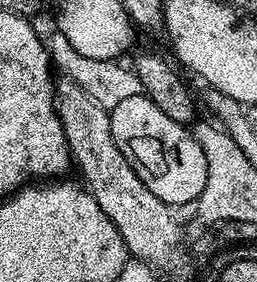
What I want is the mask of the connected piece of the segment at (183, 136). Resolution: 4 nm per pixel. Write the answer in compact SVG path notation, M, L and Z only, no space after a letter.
M148 96L125 98L110 110L112 133L118 150L142 178L144 185L169 206L199 201L206 186L206 154L185 125L166 118Z

